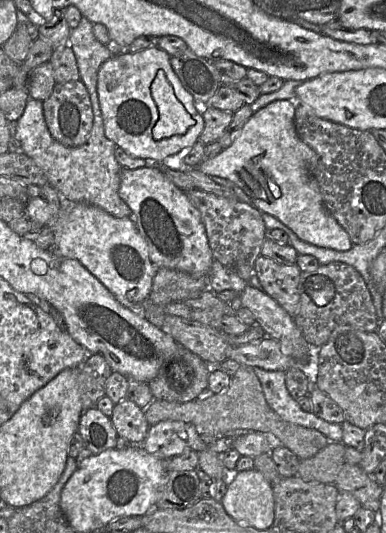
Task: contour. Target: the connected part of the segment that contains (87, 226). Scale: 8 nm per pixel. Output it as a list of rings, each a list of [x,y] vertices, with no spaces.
[[[42,197],[31,198],[26,213],[32,221],[53,229],[51,252],[60,258],[79,261],[123,306],[139,311],[138,307],[150,296],[157,268],[150,259],[148,245],[137,229],[134,215],[118,218],[99,207],[63,199],[59,211],[52,211]]]

